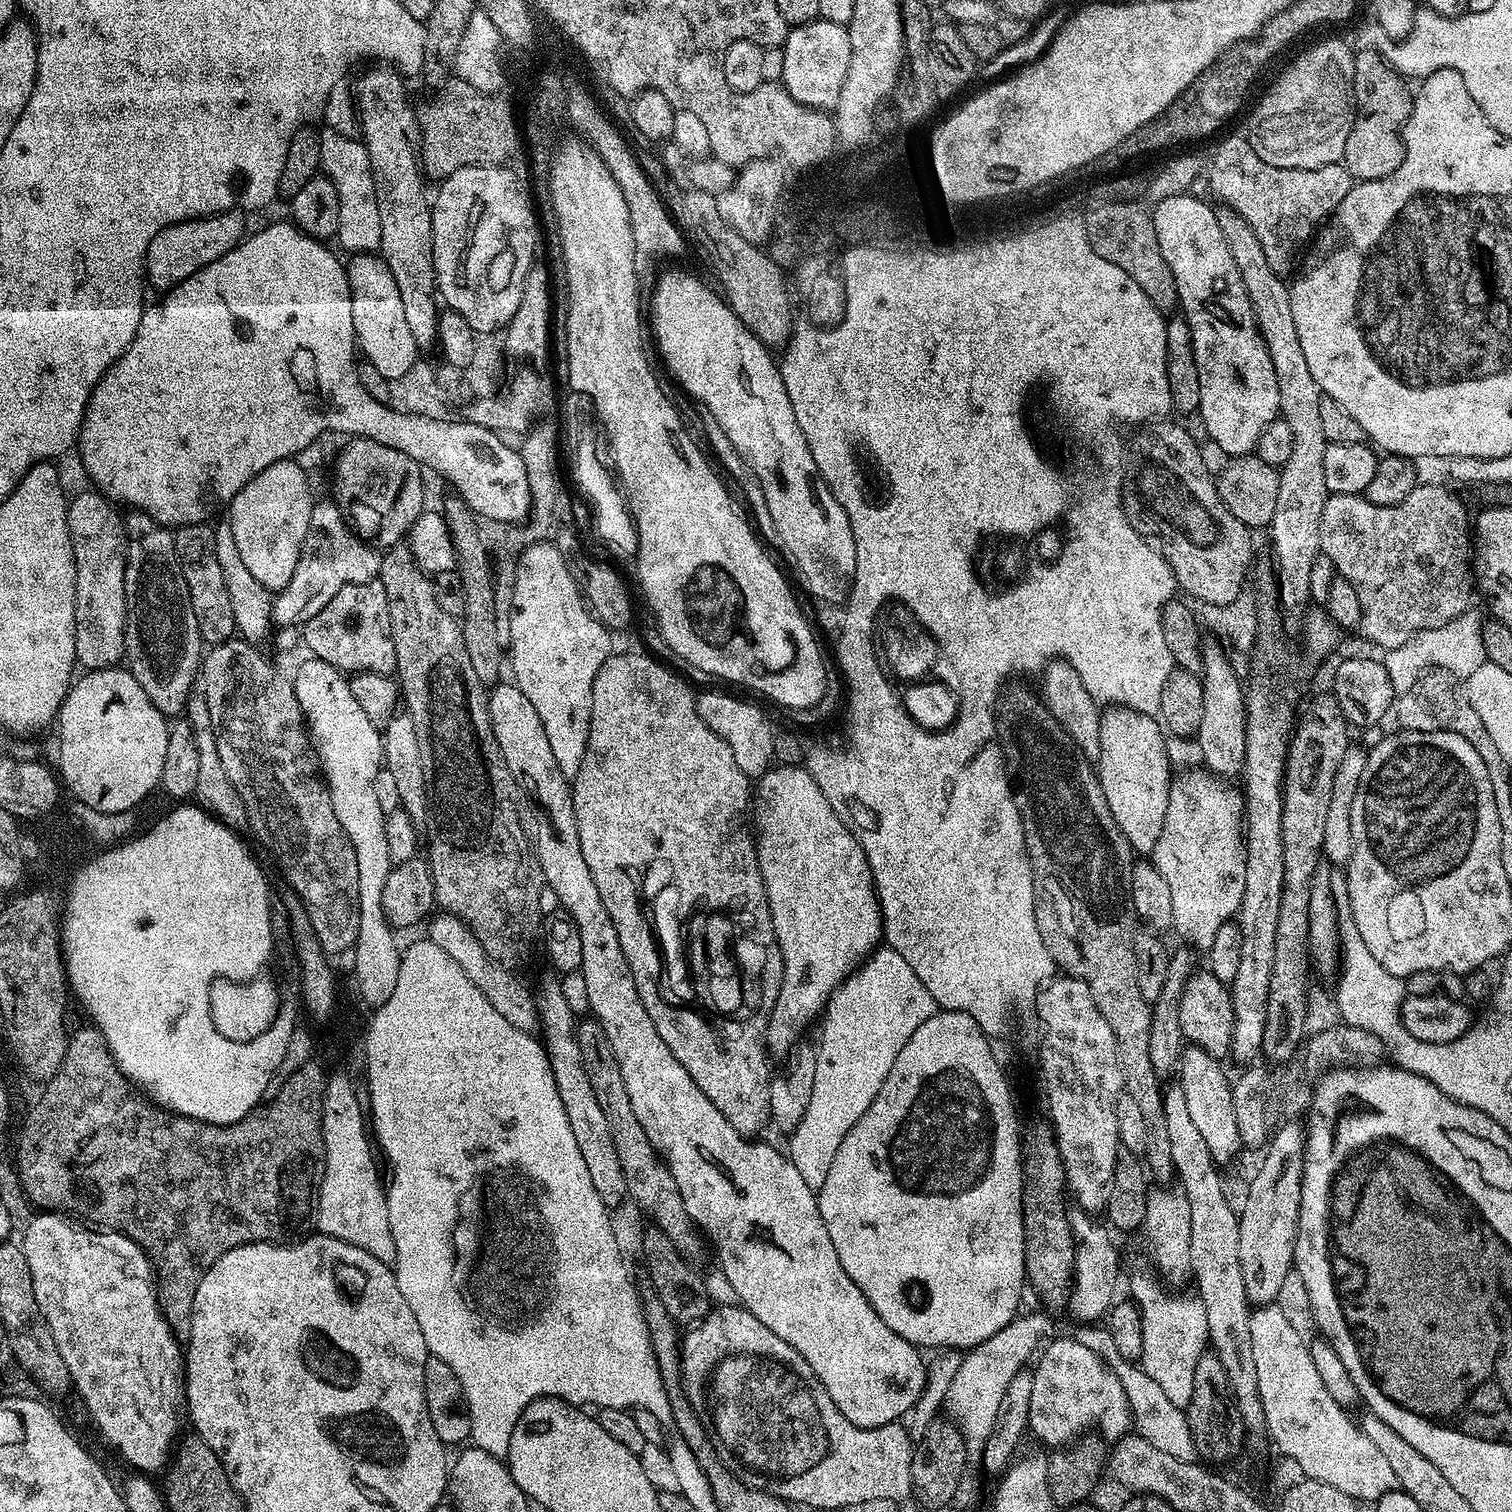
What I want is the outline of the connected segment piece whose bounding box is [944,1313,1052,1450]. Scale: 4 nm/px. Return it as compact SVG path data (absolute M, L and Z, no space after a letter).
M1045 1313L1042 1314L1017 1316L986 1342L965 1353L960 1368L956 1371L956 1376L952 1378L947 1390L944 1412L953 1423L958 1425L969 1447L973 1449L976 1447L976 1450L983 1447L993 1430L998 1405L1002 1402L1010 1379L1023 1369L1025 1360L1033 1351L1033 1354L1037 1351L1039 1344L1050 1334L1048 1333L1052 1328L1048 1320L1050 1318Z

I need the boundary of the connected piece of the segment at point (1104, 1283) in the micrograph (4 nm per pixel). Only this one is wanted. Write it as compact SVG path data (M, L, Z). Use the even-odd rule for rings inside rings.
M1081 1208L1069 1211L1071 1230L1075 1236L1075 1274L1069 1311L1082 1322L1094 1322L1101 1319L1115 1301L1116 1286L1118 1284L1118 1270L1120 1260L1118 1250L1110 1236L1111 1231L1105 1225L1098 1225L1089 1213Z

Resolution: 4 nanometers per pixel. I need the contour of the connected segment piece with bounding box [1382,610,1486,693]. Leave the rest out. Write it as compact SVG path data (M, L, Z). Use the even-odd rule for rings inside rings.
M1469 610L1458 618L1448 619L1446 626L1416 632L1409 640L1402 642L1402 646L1387 649L1383 653L1382 662L1386 666L1386 674L1390 674L1393 689L1397 693L1405 692L1429 670L1448 672L1457 678L1474 674L1474 670L1486 662L1482 650L1483 625L1482 616L1475 610Z

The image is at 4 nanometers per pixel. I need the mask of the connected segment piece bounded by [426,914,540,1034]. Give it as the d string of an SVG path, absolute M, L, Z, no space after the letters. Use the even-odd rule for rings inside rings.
M433 915L431 917L433 920L427 921L427 924L429 923L428 932L426 932L427 939L432 940L434 946L442 946L442 950L446 950L446 954L450 954L450 958L454 958L454 962L458 962L458 966L462 966L462 974L466 974L466 978L470 978L470 982L474 982L474 986L478 986L478 990L482 990L482 994L490 1002L490 1006L494 1006L494 1010L498 1010L498 1014L502 1014L502 1018L506 1018L506 1022L510 1022L510 1026L529 1034L535 1033L540 1023L540 1016L536 1013L534 992L531 992L516 977L519 975L515 971L503 968L501 964L494 962L486 955L478 938L474 938L471 930L456 916L439 915Z

